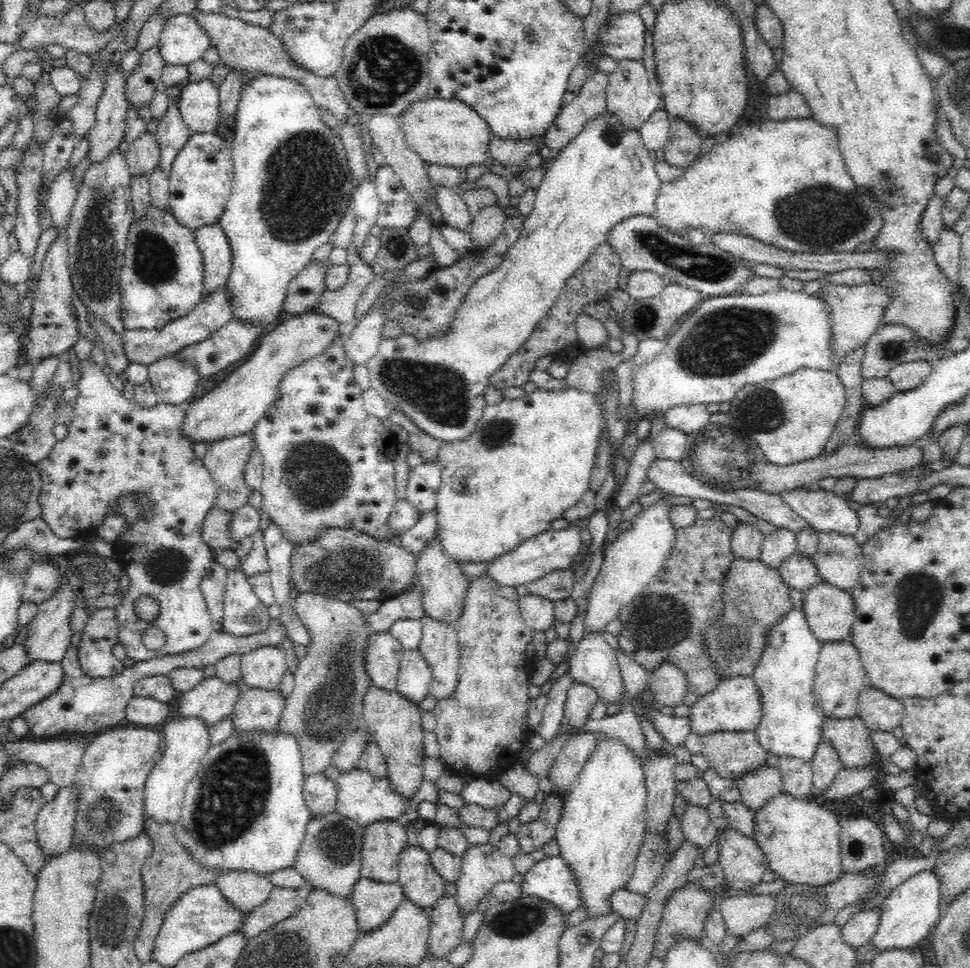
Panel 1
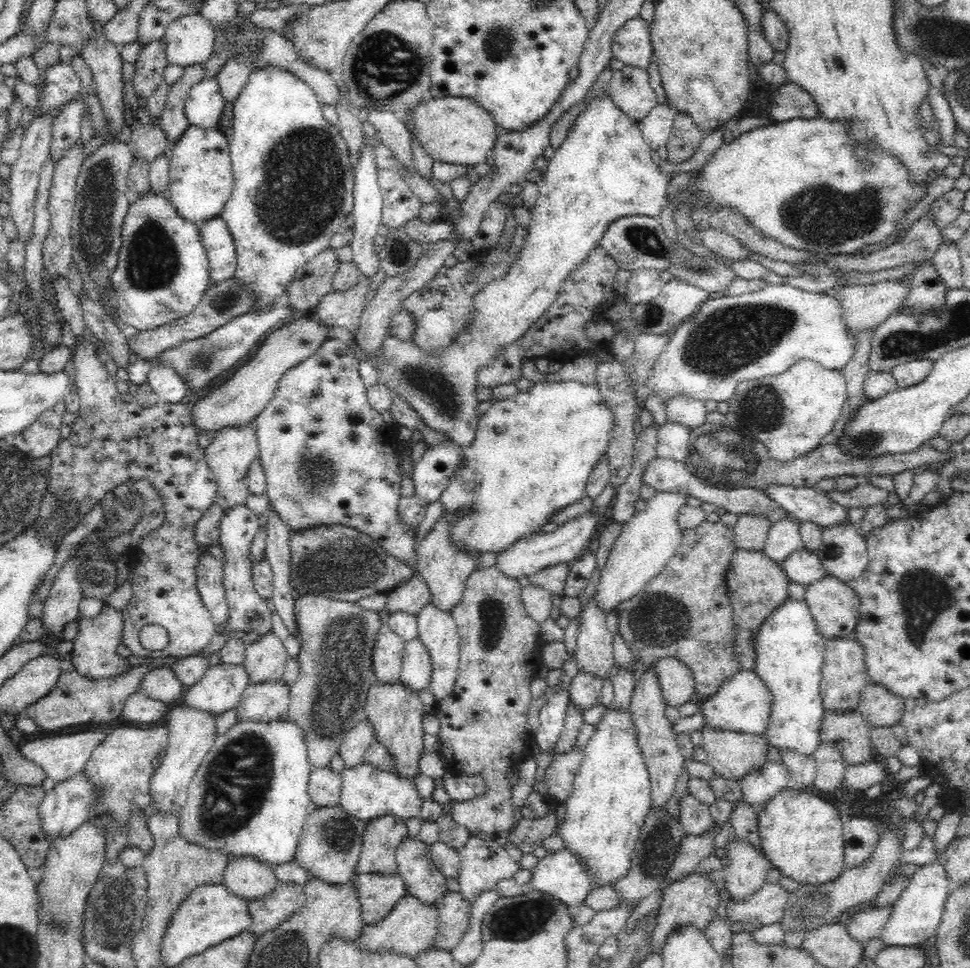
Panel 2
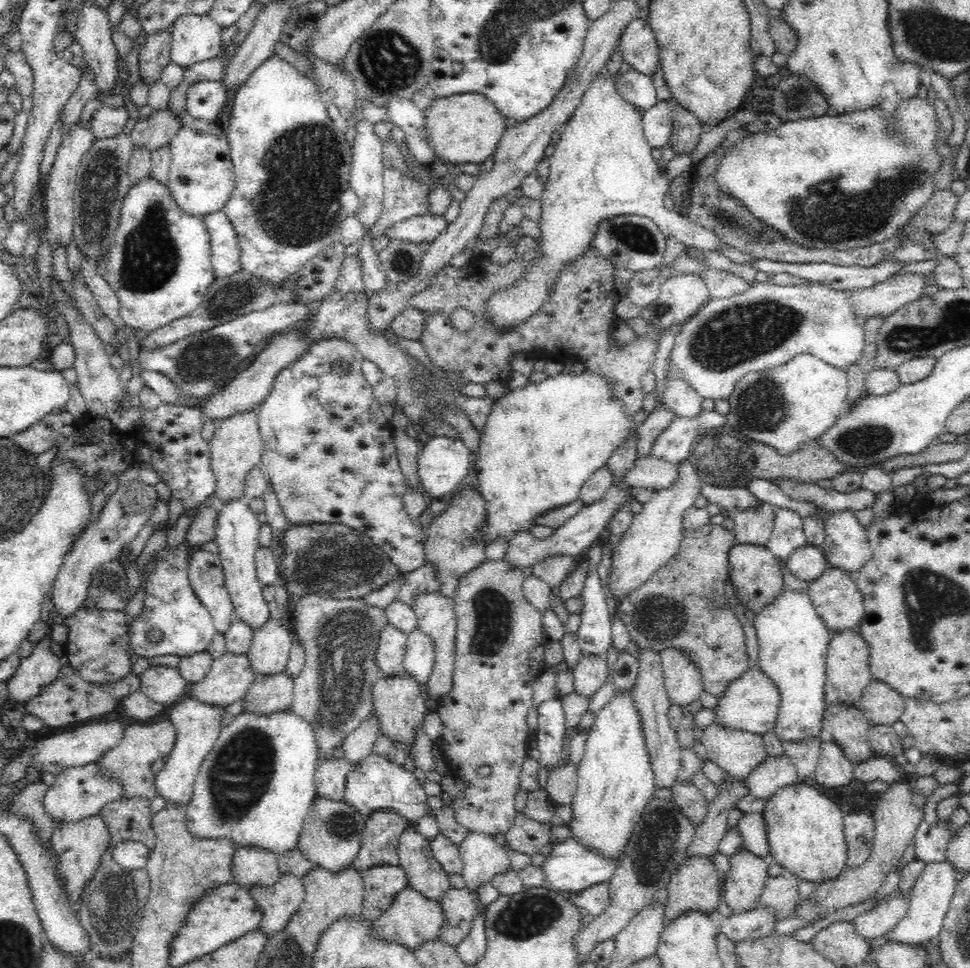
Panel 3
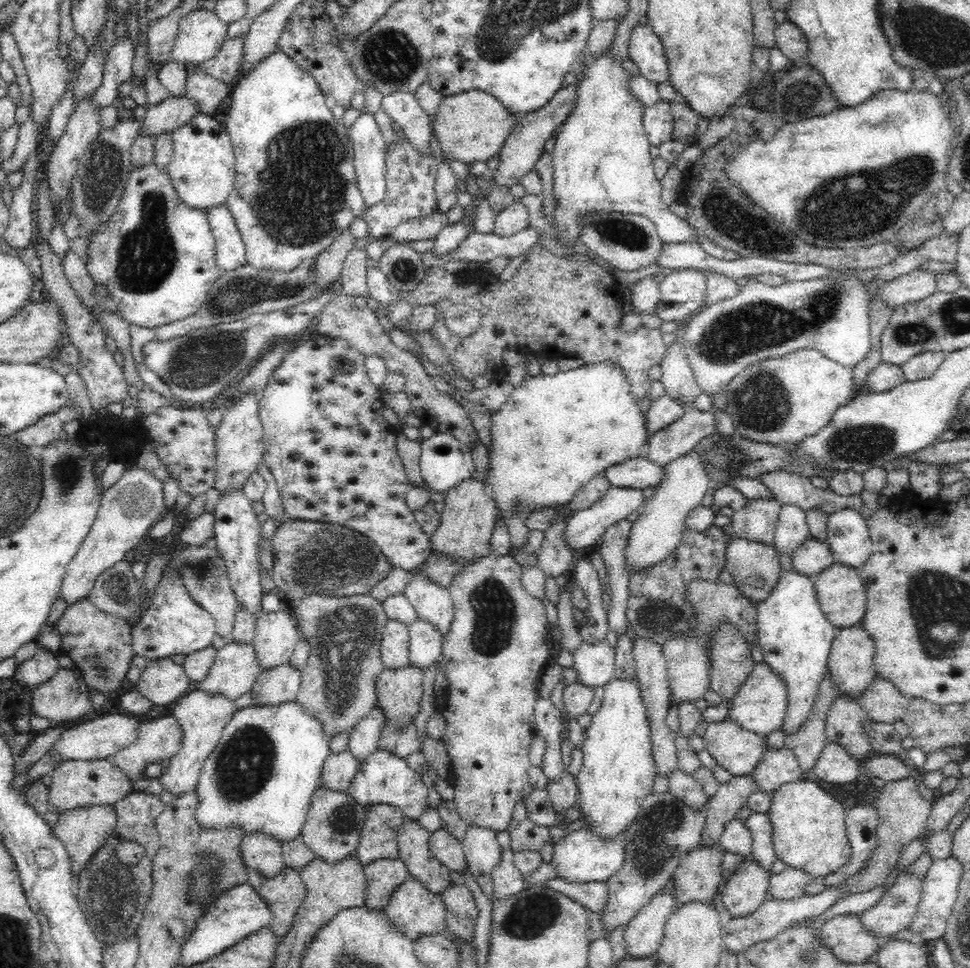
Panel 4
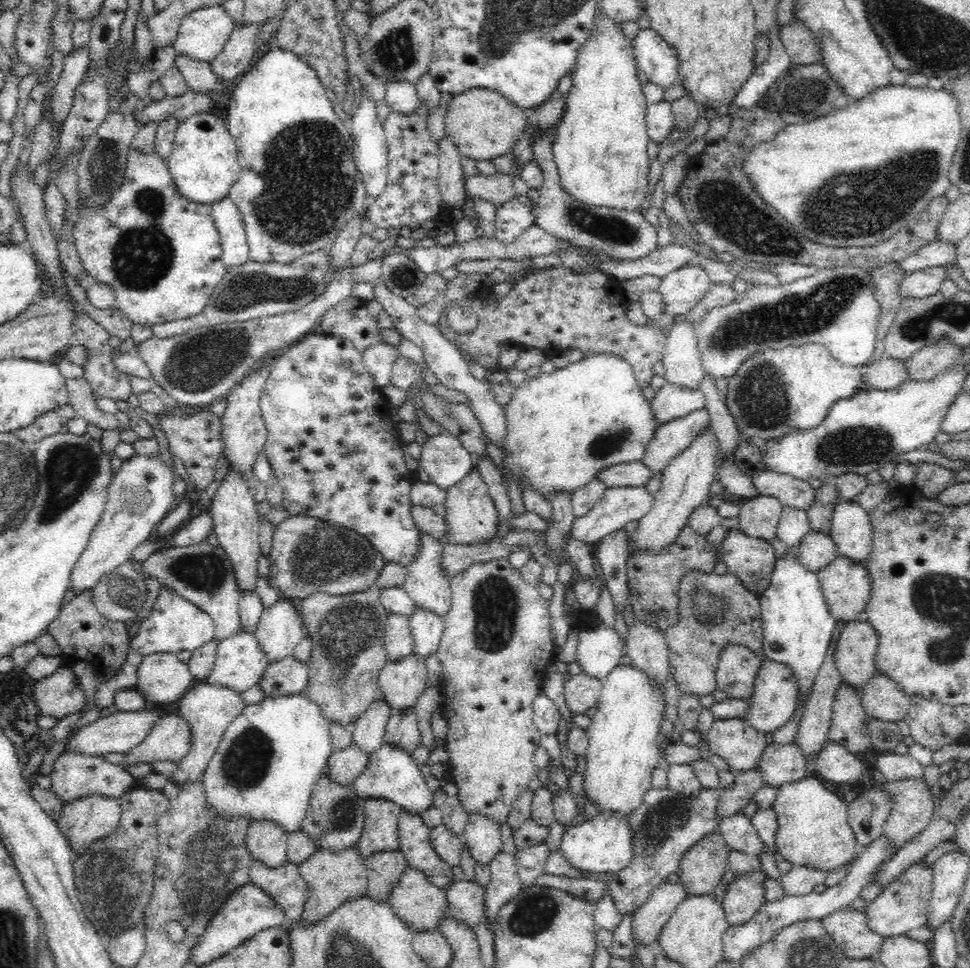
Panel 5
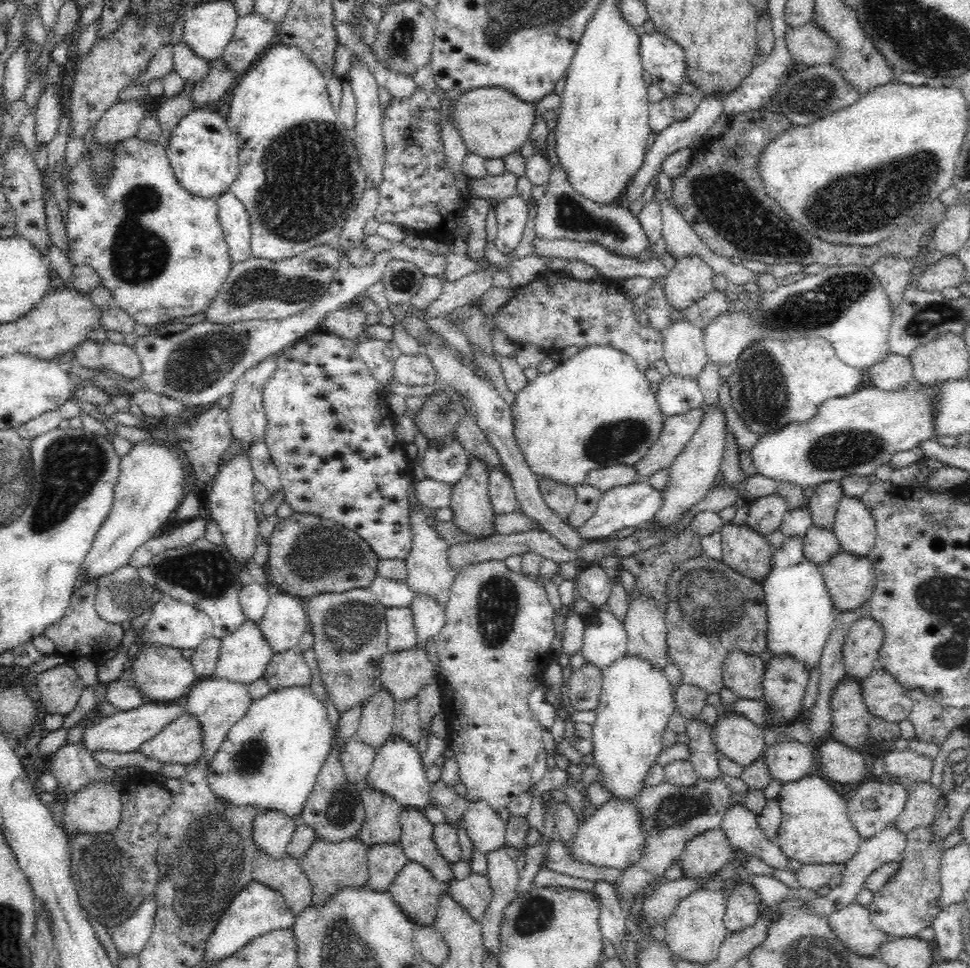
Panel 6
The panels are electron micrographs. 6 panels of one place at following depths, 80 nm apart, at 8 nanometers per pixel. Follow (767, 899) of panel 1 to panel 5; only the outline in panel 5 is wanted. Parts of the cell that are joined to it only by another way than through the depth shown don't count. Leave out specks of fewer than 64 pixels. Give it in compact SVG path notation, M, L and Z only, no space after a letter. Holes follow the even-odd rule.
M794 865L783 873L779 883L787 894L802 896L815 891L818 885L824 885L825 878L832 870L818 870L809 866Z

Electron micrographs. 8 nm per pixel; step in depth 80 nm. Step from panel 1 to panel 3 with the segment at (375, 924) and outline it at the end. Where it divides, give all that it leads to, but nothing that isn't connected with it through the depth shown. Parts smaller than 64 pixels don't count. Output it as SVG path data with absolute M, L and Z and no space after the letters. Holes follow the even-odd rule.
M378 864L362 870L361 875L365 888L361 916L367 920L376 920L390 908L396 894L408 885L406 871L399 864Z

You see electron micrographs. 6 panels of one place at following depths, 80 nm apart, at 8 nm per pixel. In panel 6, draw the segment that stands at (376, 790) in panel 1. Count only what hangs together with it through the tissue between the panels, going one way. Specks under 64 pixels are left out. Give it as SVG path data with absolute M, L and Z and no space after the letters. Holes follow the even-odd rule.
M392 736L382 744L377 749L372 768L364 781L368 786L393 796L403 806L415 806L418 810L424 810L431 804L432 783L424 769L422 754L406 739Z

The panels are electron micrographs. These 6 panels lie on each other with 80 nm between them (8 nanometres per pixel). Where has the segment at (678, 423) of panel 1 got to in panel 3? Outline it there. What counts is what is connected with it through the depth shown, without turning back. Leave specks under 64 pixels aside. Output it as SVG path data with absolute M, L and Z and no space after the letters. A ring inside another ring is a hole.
M669 358L667 361L662 402L676 417L685 416L686 418L694 418L696 412L700 412L703 409L700 406L702 397L697 393L697 390L694 390L688 384L685 376L675 372L673 362Z

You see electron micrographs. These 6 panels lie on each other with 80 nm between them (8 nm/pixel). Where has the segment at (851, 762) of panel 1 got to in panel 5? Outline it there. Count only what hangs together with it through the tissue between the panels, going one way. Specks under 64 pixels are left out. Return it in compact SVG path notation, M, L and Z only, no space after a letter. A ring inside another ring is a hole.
M843 683L834 694L832 706L829 740L842 743L852 754L872 746L867 732L870 716L861 703L858 689Z

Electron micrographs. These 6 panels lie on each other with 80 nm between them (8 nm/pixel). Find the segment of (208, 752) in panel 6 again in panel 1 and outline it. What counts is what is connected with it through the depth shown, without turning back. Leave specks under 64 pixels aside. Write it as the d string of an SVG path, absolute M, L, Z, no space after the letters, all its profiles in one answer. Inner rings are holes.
M179 712L174 718L162 726L165 738L165 747L162 749L162 758L157 762L147 776L144 794L145 818L156 822L176 822L181 815L186 785L196 776L197 770L207 750L212 746L209 729L206 723L197 716L182 716Z

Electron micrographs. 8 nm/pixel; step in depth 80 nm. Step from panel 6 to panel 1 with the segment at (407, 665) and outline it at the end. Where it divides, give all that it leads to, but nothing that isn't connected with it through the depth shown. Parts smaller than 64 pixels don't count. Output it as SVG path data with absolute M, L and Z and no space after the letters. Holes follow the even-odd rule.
M372 685L363 698L364 728L372 736L386 757L388 780L406 798L414 796L423 779L422 758L424 758L421 709L417 702L402 696L397 690L386 690Z

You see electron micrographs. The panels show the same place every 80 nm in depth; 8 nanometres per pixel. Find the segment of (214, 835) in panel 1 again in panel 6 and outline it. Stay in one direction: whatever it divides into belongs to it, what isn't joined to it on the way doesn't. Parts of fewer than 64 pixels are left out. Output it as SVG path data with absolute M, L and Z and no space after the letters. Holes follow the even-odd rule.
M286 686L286 688L281 688L278 690L271 690L268 694L260 699L254 699L252 704L249 706L246 716L234 724L233 728L230 728L228 736L224 739L224 742L220 745L220 748L216 751L213 756L213 760L209 763L207 768L207 779L210 783L210 788L217 794L218 798L222 800L227 800L230 804L235 804L236 806L255 806L260 809L269 808L270 810L279 810L283 812L286 816L298 816L302 812L302 806L306 802L308 796L310 796L311 790L317 781L318 773L328 752L330 752L330 744L332 744L332 739L334 738L334 730L331 726L330 719L328 719L328 714L326 713L325 704L322 703L317 697L315 697L312 692L308 692L306 686Z

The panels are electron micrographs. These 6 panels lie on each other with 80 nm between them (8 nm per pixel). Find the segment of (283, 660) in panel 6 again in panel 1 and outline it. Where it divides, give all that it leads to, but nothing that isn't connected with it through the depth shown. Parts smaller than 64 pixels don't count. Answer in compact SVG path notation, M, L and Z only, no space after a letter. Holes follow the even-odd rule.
M245 687L231 712L234 732L276 730L284 705L279 688Z

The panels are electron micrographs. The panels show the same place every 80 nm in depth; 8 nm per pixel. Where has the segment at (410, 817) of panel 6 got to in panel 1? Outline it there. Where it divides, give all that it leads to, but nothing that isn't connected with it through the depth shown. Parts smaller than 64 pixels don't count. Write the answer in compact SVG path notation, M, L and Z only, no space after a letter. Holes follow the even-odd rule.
M407 843L398 854L398 881L403 886L405 898L422 908L431 908L442 896L445 896L446 881L431 865L429 852L420 845Z

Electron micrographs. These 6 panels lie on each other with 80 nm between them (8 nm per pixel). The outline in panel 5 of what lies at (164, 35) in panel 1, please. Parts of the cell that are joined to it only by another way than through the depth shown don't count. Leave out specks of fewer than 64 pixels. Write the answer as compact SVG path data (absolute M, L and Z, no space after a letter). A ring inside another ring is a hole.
M215 5L188 12L178 26L177 40L173 43L176 55L190 55L192 58L209 63L222 52L226 42L235 30L235 21L224 6Z

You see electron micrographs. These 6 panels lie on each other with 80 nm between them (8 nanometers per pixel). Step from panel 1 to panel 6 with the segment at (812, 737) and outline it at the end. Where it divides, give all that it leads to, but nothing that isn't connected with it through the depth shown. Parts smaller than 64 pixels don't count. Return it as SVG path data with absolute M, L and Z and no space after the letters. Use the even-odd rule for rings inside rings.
M786 536L781 546L773 550L772 566L762 587L769 624L767 649L773 656L790 654L809 666L810 670L813 669L821 659L836 610L824 583L820 565L810 562L804 554L802 536Z

